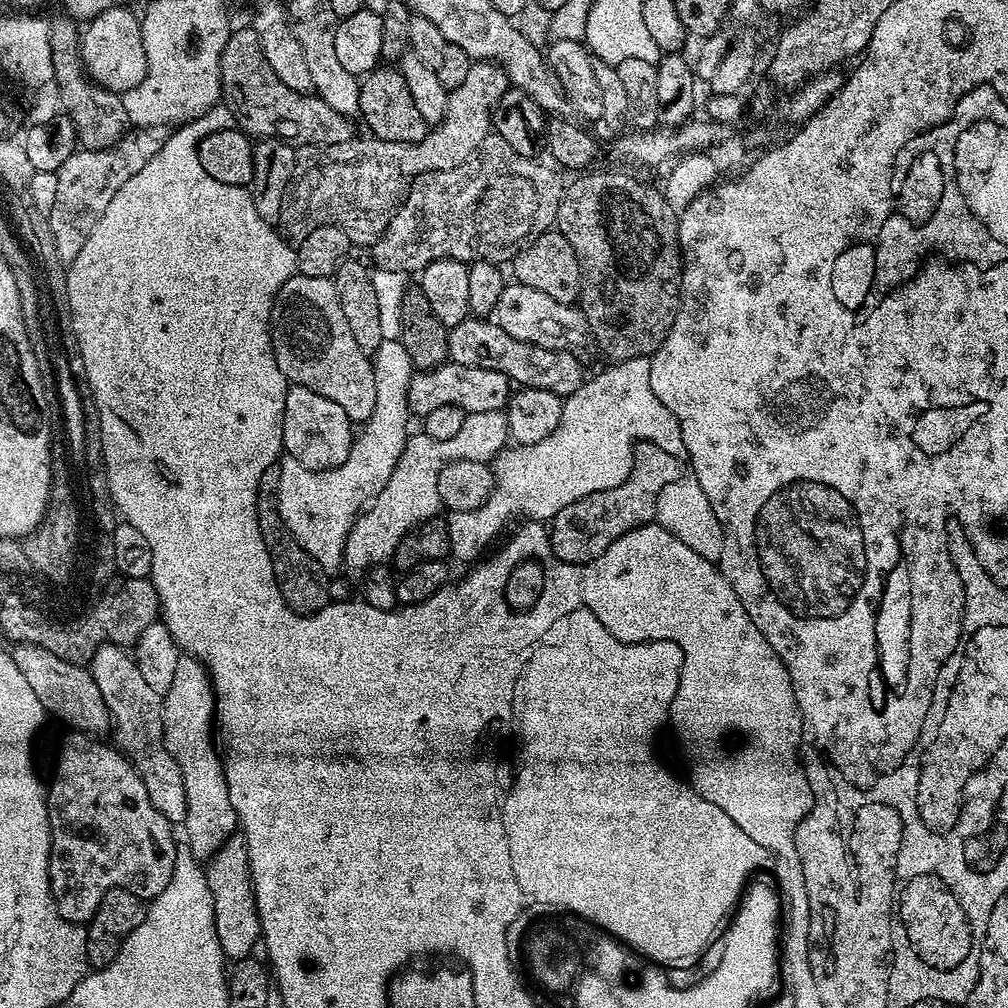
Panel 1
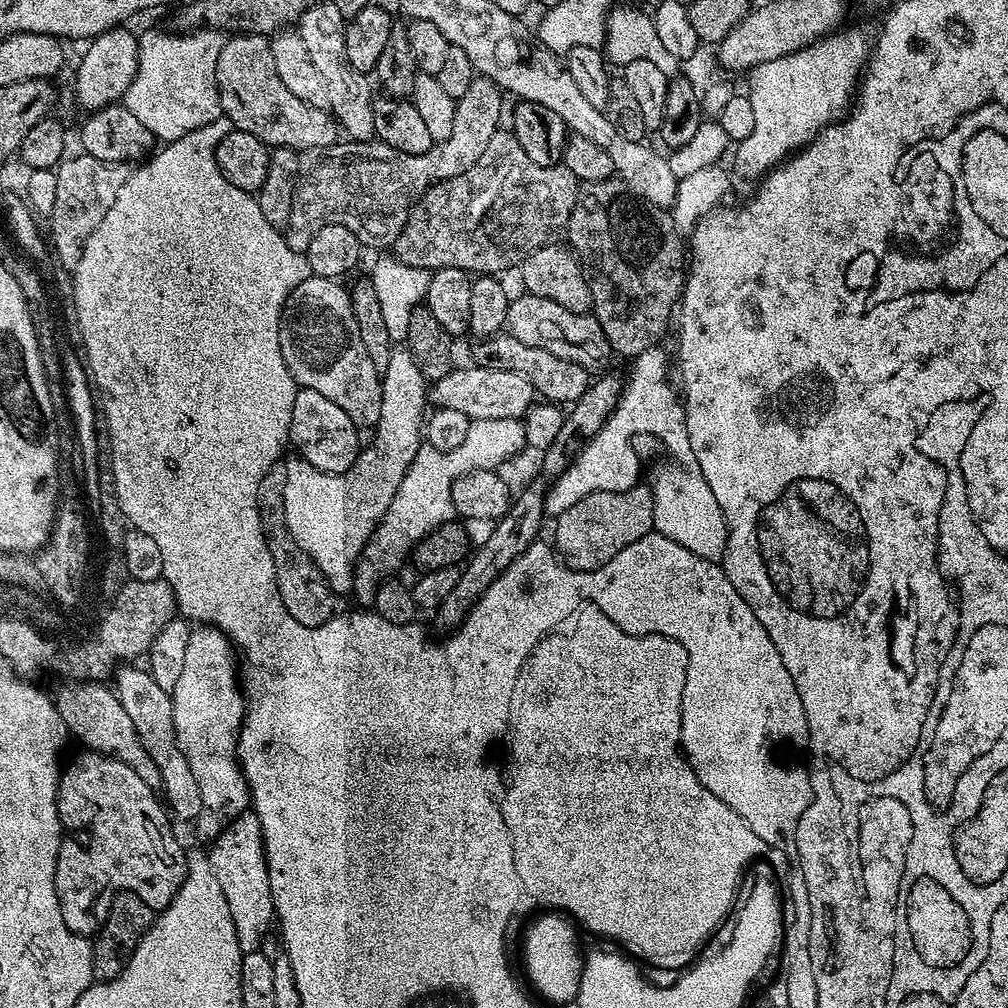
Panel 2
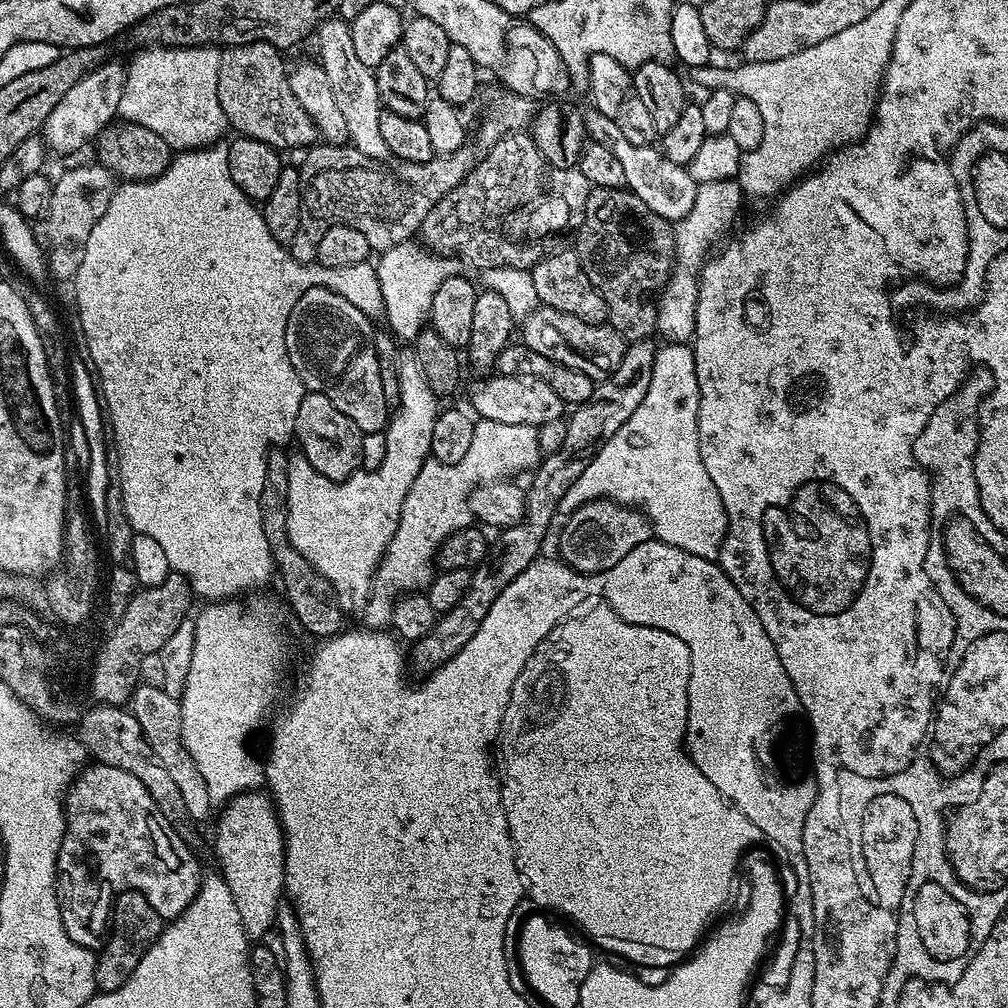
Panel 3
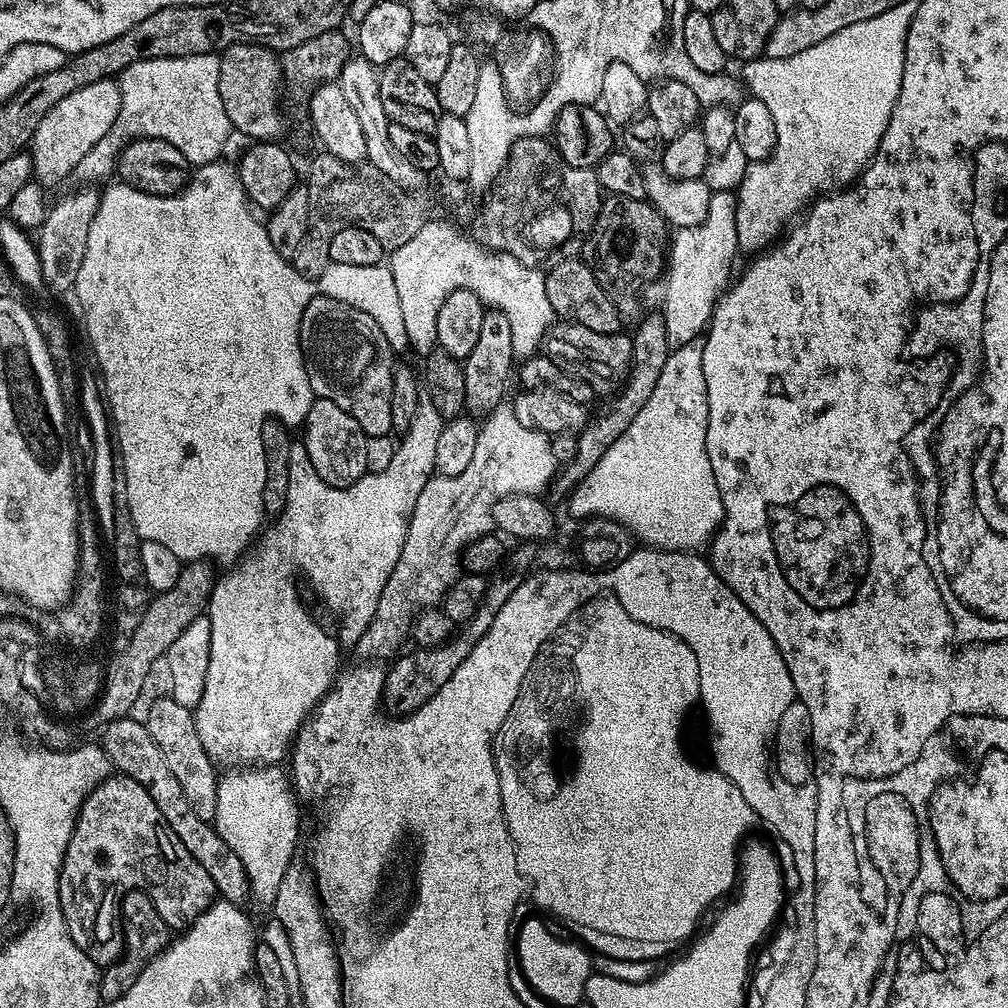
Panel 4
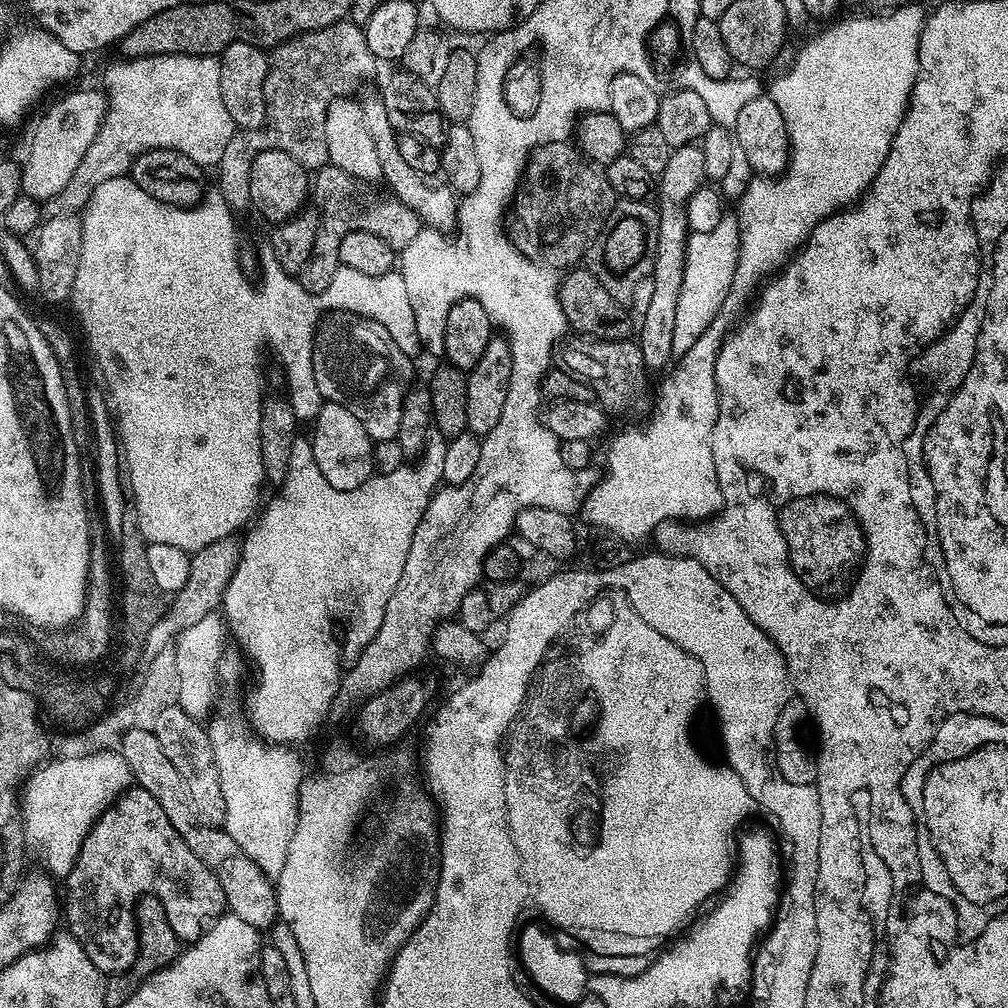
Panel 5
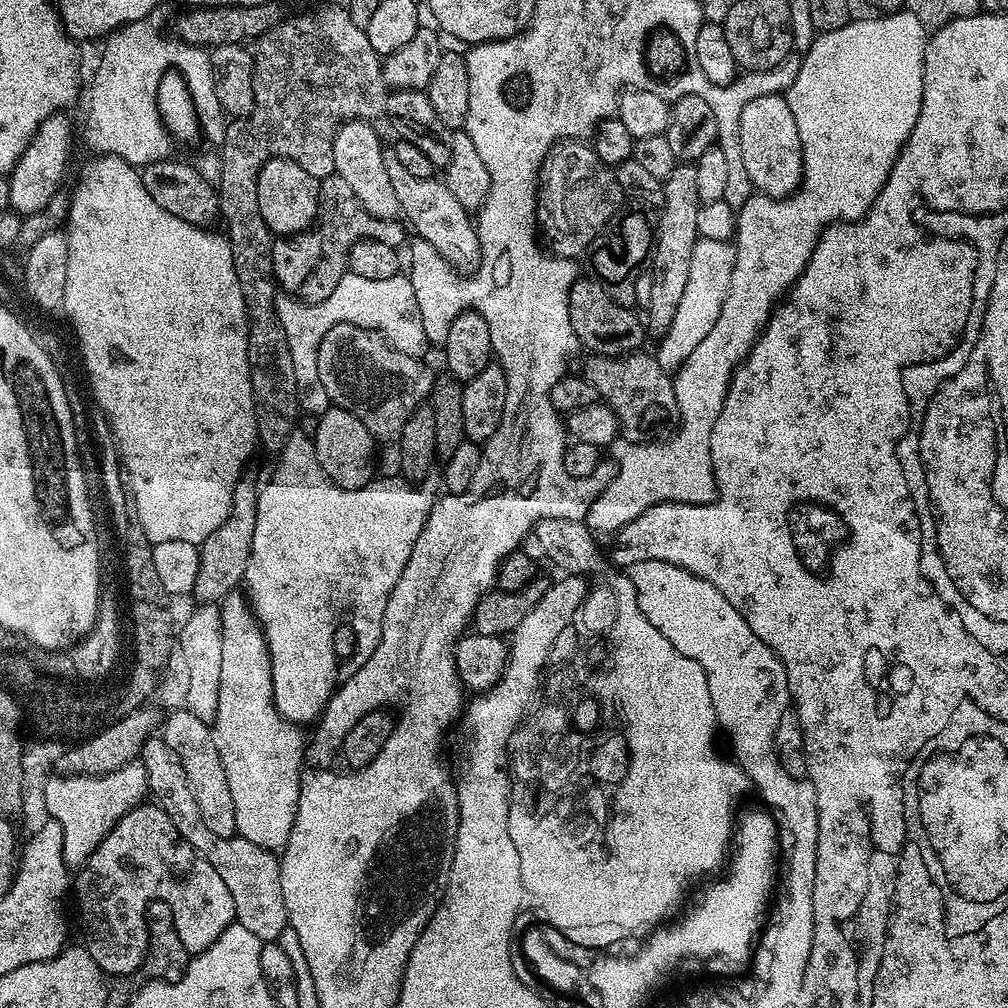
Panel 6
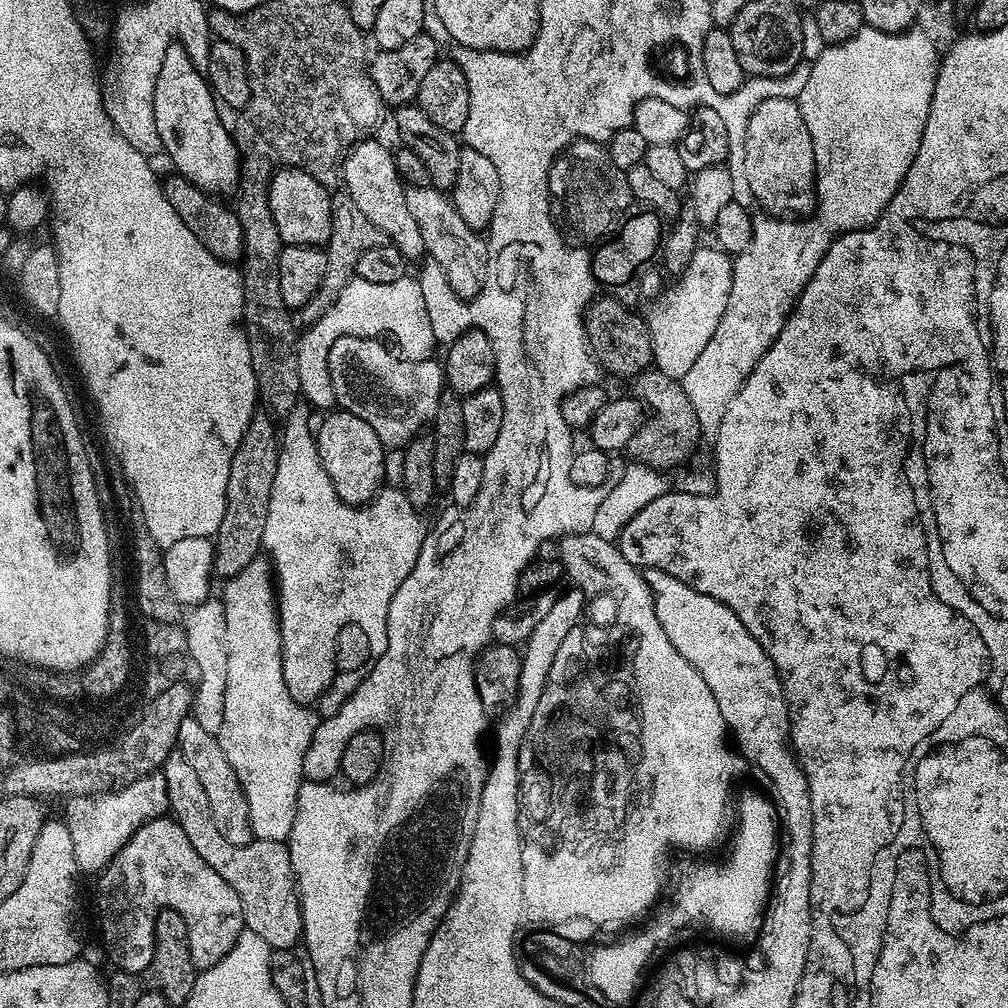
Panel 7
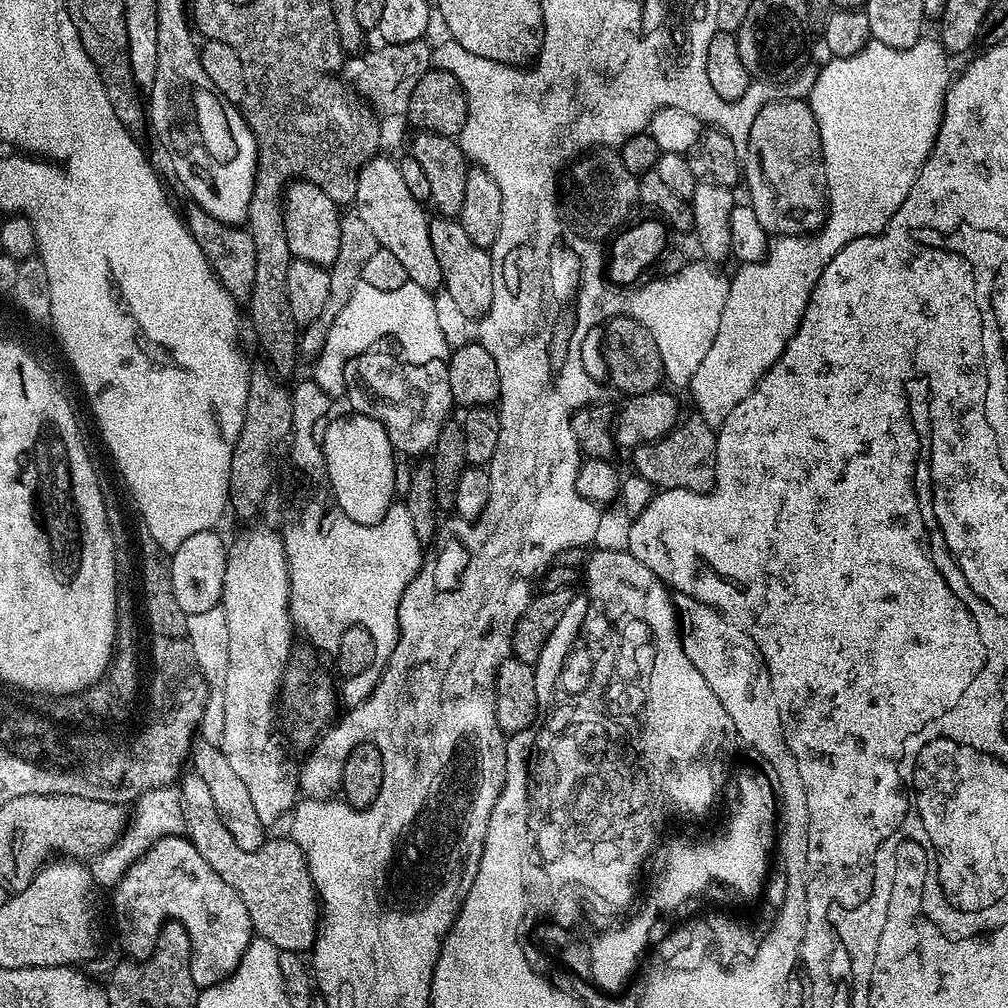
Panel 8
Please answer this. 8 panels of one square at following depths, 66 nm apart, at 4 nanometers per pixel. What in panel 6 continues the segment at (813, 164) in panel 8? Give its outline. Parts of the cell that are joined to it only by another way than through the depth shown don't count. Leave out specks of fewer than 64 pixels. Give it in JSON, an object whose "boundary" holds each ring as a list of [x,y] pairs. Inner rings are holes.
{"boundary":[[[777,94],[746,102],[738,134],[742,146],[742,162],[746,162],[748,182],[753,189],[773,198],[792,195],[799,188],[800,180],[804,176],[804,163],[798,138],[798,125],[794,122],[794,114],[790,114],[787,99]]]}

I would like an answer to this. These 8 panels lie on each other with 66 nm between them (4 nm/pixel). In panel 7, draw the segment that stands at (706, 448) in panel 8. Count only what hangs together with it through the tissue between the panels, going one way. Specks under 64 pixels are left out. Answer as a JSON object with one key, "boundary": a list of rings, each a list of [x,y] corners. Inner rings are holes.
{"boundary":[[[655,366],[646,372],[640,372],[631,381],[631,395],[641,401],[650,415],[640,426],[640,431],[630,438],[626,452],[632,455],[633,461],[645,464],[648,468],[669,470],[684,464],[692,456],[696,443],[702,439],[698,426],[698,418],[694,414],[694,406],[684,393],[684,385],[679,380],[672,380]]]}

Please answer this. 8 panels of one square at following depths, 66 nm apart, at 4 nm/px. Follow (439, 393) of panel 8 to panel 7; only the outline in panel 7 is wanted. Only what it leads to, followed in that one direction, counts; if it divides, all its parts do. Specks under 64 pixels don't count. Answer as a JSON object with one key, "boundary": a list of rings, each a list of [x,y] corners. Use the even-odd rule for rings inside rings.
{"boundary":[[[343,336],[330,346],[328,369],[334,386],[336,404],[343,411],[354,414],[378,434],[385,449],[403,449],[422,430],[433,423],[446,381],[441,361],[405,360],[391,356],[376,338]]]}

